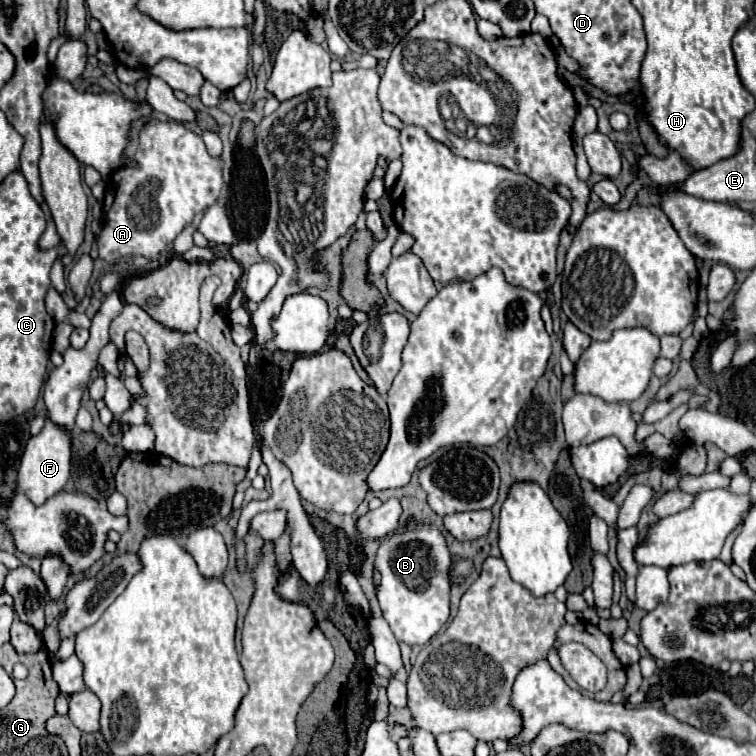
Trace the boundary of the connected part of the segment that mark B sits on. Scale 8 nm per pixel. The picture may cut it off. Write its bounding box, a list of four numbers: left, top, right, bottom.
[374,525,450,645]

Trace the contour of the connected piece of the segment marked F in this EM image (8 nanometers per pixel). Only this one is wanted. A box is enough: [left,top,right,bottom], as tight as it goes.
[18,419,72,505]

